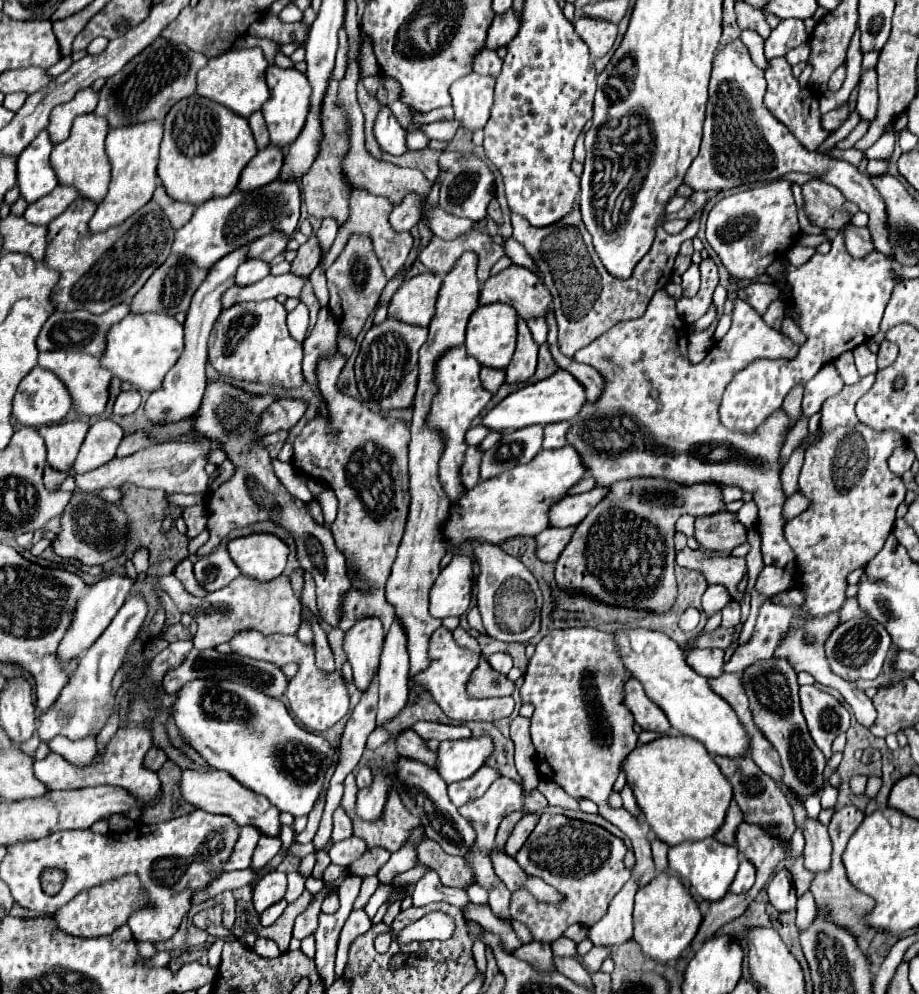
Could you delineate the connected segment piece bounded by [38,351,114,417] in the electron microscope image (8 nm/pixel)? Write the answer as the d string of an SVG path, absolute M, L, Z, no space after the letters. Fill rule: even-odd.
M46 351L38 355L38 365L46 371L52 371L70 391L72 395L72 407L78 415L84 417L98 417L104 413L108 399L110 399L110 381L112 381L112 373L104 367L100 367L100 361L92 355L86 353L68 353L68 351Z

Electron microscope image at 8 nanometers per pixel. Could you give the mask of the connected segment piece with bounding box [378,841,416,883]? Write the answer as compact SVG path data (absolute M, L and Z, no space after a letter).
M408 841L408 847L406 849L402 845L398 851L392 853L390 861L378 871L378 879L382 883L392 883L392 877L396 873L402 873L402 871L408 871L408 869L414 867L414 861L416 861L414 857L416 857L416 847Z

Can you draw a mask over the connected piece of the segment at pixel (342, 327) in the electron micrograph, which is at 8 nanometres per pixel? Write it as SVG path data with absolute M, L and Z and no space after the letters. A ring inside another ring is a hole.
M352 235L344 251L336 259L336 263L332 263L326 269L326 279L330 291L330 311L338 323L338 333L348 337L358 337L388 281L372 251L372 241L366 235Z

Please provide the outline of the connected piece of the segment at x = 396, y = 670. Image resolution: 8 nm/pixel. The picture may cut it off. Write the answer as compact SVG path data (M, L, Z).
M394 619L386 641L384 651L380 659L380 703L378 703L378 725L392 719L408 701L408 649L406 649L408 637Z

